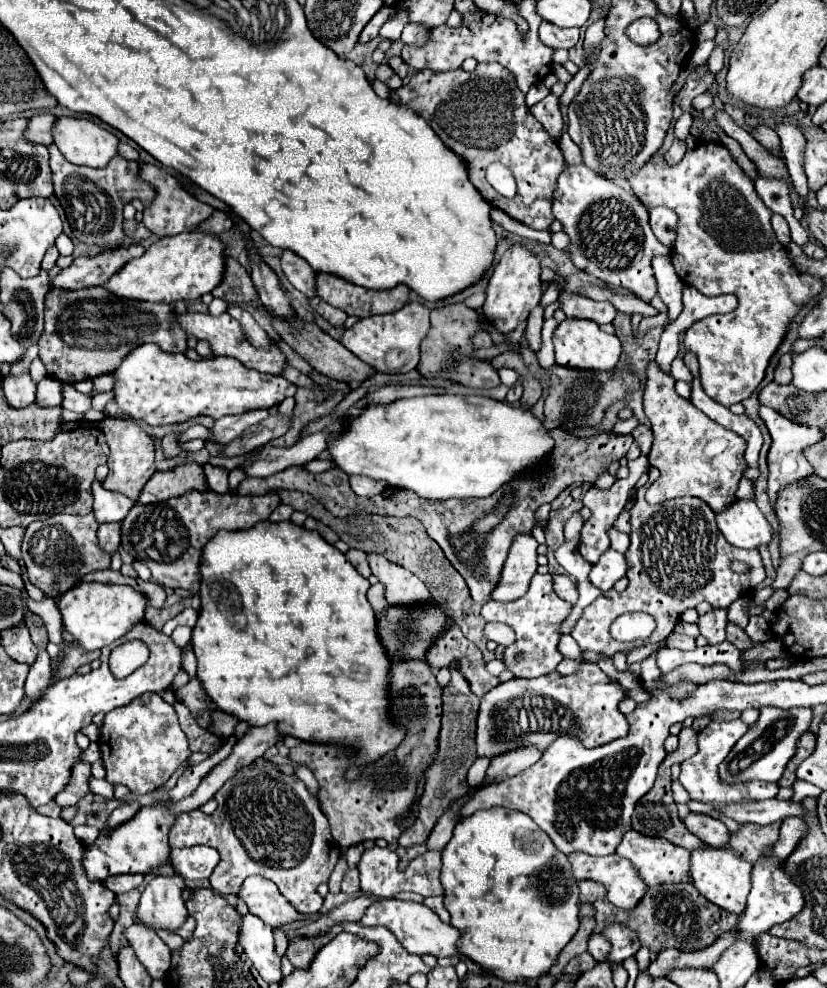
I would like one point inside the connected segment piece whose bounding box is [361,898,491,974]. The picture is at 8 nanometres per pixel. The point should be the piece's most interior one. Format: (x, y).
(420, 930)

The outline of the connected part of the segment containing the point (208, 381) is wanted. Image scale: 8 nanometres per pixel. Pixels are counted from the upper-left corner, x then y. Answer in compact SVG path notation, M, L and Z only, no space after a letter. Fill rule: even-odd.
M141 344L139 348L131 350L121 366L113 372L115 386L115 404L131 418L143 420L151 426L159 424L175 424L195 416L213 416L221 418L227 414L243 414L251 408L271 408L277 402L283 402L287 396L295 396L295 384L285 380L283 376L263 374L259 370L251 370L243 366L235 358L211 358L211 360L189 360L185 354L171 354L163 352L157 344Z

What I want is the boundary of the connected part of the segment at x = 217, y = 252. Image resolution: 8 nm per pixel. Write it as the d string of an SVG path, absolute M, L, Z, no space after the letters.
M183 232L153 242L143 256L129 260L101 288L127 300L147 300L159 304L175 304L195 300L211 292L223 276L223 244L211 234Z

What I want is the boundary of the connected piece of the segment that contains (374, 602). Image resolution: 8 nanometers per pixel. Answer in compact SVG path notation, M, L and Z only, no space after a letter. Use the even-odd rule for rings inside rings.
M373 584L373 586L369 588L369 592L367 592L367 598L369 598L371 606L375 608L375 612L379 612L381 608L387 606L387 600L385 600L385 596L383 596L383 586L381 586L381 584Z

